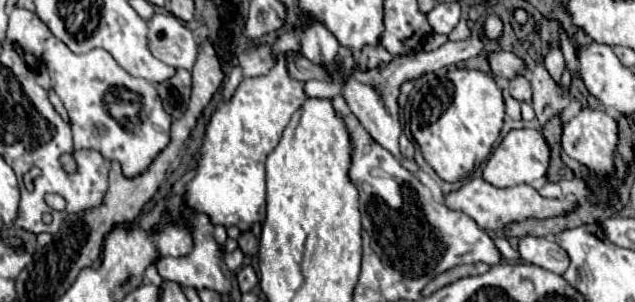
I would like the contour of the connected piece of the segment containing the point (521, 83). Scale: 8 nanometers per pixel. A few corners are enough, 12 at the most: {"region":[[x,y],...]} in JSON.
{"region":[[524,76],[510,80],[508,90],[518,102],[532,102],[532,86]]}

